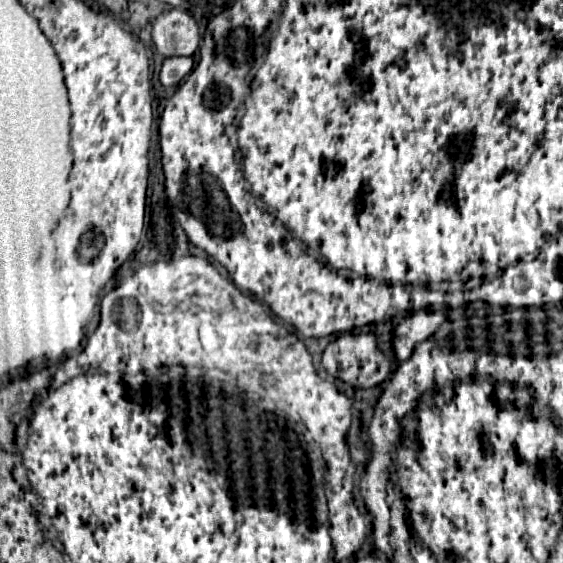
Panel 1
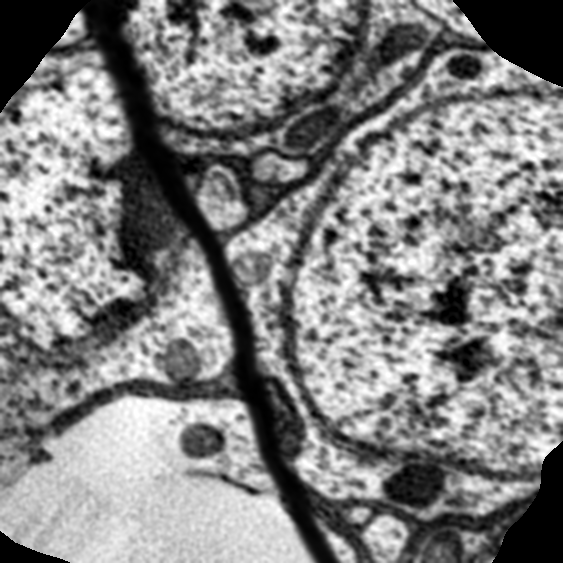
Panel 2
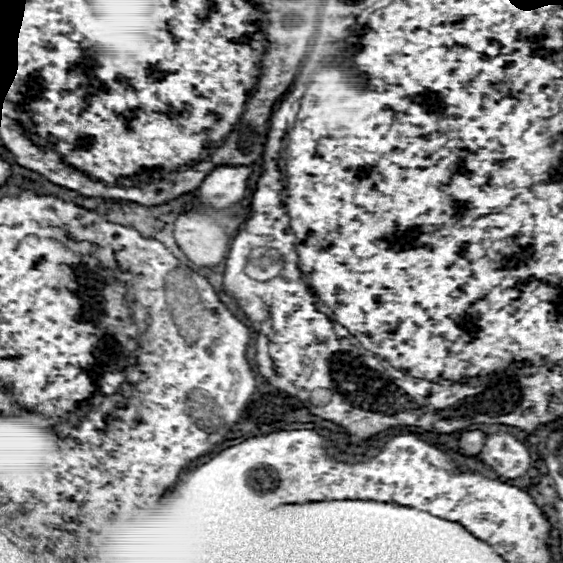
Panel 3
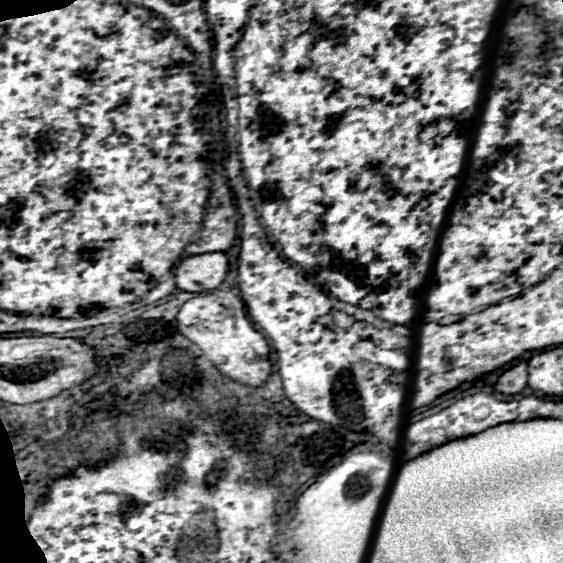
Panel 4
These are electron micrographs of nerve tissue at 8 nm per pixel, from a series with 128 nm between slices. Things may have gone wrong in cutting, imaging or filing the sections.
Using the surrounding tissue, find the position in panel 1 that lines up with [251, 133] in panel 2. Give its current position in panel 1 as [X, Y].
[405, 384]

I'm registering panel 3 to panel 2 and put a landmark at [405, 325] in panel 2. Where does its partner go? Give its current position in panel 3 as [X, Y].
[423, 245]

